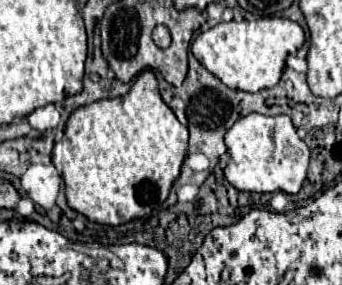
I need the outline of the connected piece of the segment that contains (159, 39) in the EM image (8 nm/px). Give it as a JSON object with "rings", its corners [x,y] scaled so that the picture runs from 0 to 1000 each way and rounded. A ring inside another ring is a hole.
{"rings":[[[477,88],[456,91],[447,105],[447,140],[465,168],[491,168],[503,144],[491,98]]]}

